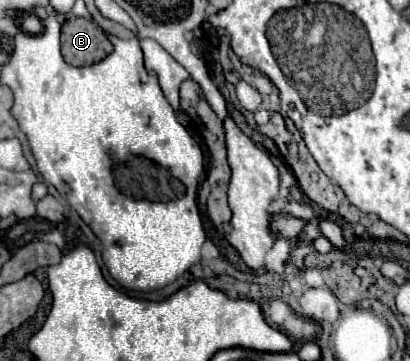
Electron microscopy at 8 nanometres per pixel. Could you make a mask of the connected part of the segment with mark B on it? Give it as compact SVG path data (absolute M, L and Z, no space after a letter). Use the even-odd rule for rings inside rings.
M71 17L61 27L61 53L69 65L91 65L113 51L107 35L89 19Z

